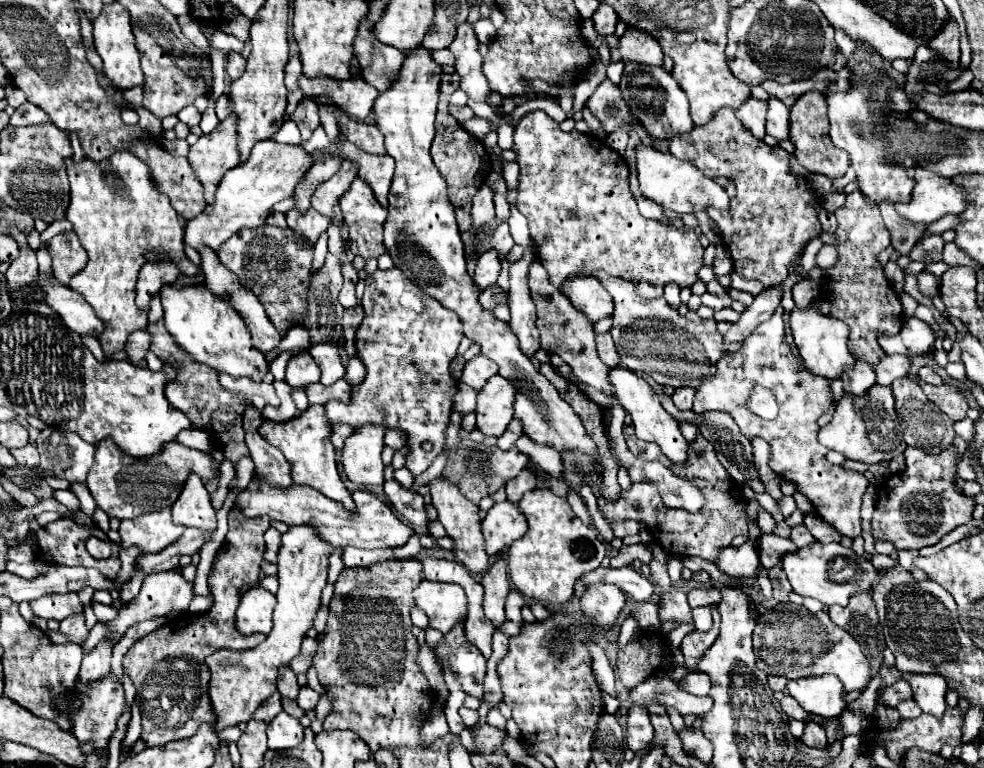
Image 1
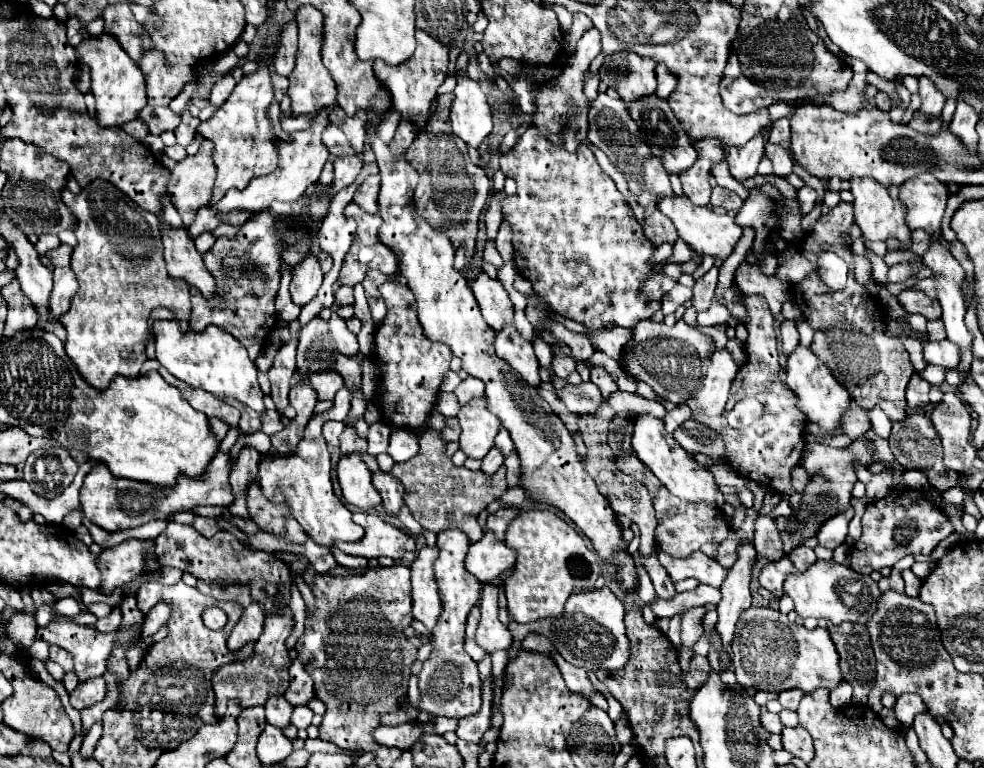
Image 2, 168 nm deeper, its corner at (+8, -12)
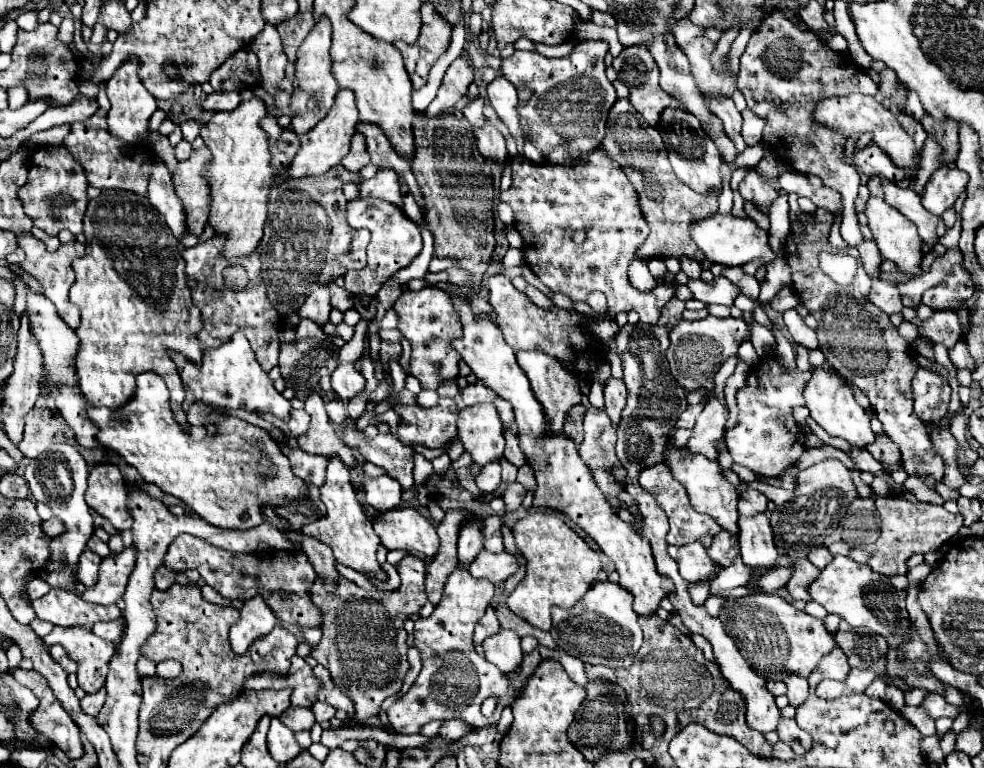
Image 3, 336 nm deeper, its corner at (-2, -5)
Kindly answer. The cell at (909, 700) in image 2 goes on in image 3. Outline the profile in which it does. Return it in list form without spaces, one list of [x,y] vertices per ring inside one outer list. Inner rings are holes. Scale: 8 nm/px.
[[[931,693],[931,695],[929,695],[921,705],[929,711],[929,715],[931,715],[933,719],[939,719],[939,717],[957,719],[957,715],[959,715],[959,713],[967,711],[967,707],[965,707],[965,705],[963,705],[963,707],[949,705],[949,703],[943,699],[943,695],[939,695],[939,693]]]

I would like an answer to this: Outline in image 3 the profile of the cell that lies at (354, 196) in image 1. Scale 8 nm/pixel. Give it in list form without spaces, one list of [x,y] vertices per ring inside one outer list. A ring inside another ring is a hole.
[[[353,199],[347,203],[347,223],[353,229],[369,229],[371,243],[367,247],[367,267],[361,271],[351,271],[345,275],[345,289],[349,295],[369,295],[375,297],[381,285],[393,277],[399,269],[407,267],[423,249],[423,239],[419,227],[403,215],[403,211],[381,199]]]

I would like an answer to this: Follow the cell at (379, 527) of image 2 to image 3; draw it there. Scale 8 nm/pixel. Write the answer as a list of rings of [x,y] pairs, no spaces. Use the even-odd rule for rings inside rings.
[[[395,509],[395,513],[381,513],[375,521],[375,533],[387,549],[417,549],[425,557],[433,557],[439,549],[439,537],[431,519],[423,517],[417,509]]]

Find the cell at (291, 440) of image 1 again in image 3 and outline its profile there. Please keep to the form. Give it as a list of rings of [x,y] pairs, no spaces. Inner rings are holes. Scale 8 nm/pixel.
[[[333,457],[327,465],[327,481],[321,487],[321,501],[327,507],[325,517],[319,517],[315,523],[303,525],[303,533],[309,537],[319,539],[321,543],[329,545],[337,563],[355,569],[357,573],[365,575],[365,577],[375,577],[377,581],[387,581],[385,571],[381,569],[381,565],[375,559],[377,547],[379,547],[379,537],[373,531],[373,523],[367,521],[367,515],[363,513],[357,495],[353,491],[353,485],[349,481],[349,469],[343,465],[343,461],[339,457]]]

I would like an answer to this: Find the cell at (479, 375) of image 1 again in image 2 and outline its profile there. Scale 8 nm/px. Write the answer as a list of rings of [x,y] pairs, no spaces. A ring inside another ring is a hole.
[[[465,378],[457,388],[455,388],[455,396],[459,400],[461,406],[465,406],[471,398],[475,396],[483,396],[485,394],[485,384],[479,378]]]

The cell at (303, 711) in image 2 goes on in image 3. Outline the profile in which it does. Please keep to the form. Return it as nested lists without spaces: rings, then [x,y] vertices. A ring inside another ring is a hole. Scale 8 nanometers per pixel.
[[[317,701],[317,703],[311,707],[311,711],[315,713],[317,723],[323,723],[323,721],[329,721],[329,719],[335,717],[335,709],[333,709],[331,705],[323,703],[323,701]]]

